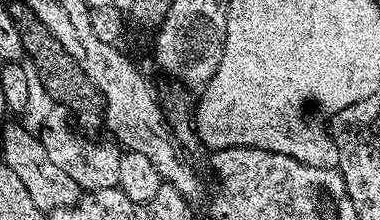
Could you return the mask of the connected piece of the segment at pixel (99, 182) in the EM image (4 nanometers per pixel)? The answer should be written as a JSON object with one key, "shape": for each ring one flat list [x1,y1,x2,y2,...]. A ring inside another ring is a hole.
{"shape":[[54,103,49,114,46,115,44,126,38,134,41,146,45,146,45,151,49,153,49,158,61,170,65,170,65,174,69,174,69,178,73,178,73,182,77,182,77,186,84,192,96,192,97,190,105,190,106,188,118,188,121,158,123,152,118,143,107,140,90,140,87,136,82,136,77,129,71,125,73,120,72,113,67,111,64,104]]}

